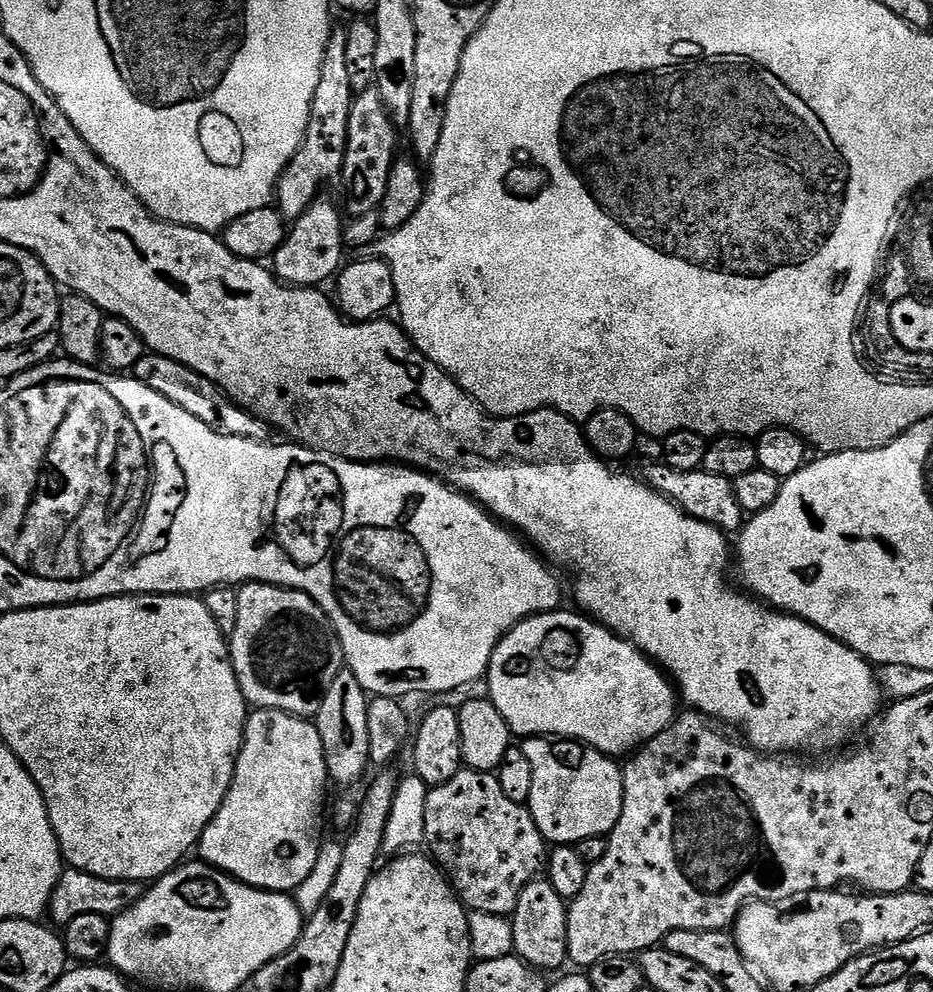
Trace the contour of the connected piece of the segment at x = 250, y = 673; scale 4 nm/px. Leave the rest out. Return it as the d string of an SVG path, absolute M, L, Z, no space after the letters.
M245 584L238 591L238 626L234 626L234 634L230 638L230 655L232 658L232 665L236 671L236 677L240 683L240 689L244 695L245 700L249 705L255 706L257 709L261 708L277 708L280 712L288 712L291 716L302 716L305 718L315 717L316 711L322 706L322 698L326 698L326 690L330 690L330 682L334 682L334 678L338 678L338 674L345 671L346 661L344 659L344 647L340 645L339 638L336 637L336 631L332 629L332 623L328 621L328 616L320 609L319 606L310 598L305 592L295 592L292 588L278 588L274 584Z

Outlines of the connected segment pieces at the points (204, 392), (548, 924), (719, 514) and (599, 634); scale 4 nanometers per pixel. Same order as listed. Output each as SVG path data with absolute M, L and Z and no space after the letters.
M149 351L142 358L138 358L138 362L130 370L130 376L131 379L142 382L142 386L154 390L154 394L162 394L162 398L170 398L174 406L182 406L182 410L194 414L194 418L206 422L206 426L210 426L218 434L261 442L269 439L269 425L235 404L217 384L210 382L210 378L190 370L190 366L182 366L182 362L174 362L174 358L166 358L162 354Z
M537 878L527 884L518 898L518 906L511 916L513 951L521 960L543 972L558 969L568 960L568 909L561 897L546 878Z
M648 462L643 467L644 483L653 488L655 492L661 492L672 504L677 504L686 515L719 528L725 534L739 533L740 529L744 527L746 514L742 510L742 506L738 506L738 498L734 494L732 481L703 470L699 472L674 470L663 462Z
M564 611L542 612L535 616L529 616L521 624L514 625L500 639L498 646L494 650L494 654L490 658L490 666L486 673L486 679L490 686L488 699L492 701L492 704L498 710L498 714L502 714L502 718L506 718L508 727L512 729L517 737L531 738L533 736L542 736L545 738L567 738L569 740L578 740L581 744L589 744L592 748L596 748L613 758L621 758L620 756L624 755L624 757L627 757L629 754L643 748L644 745L649 744L655 736L662 734L662 730L666 730L672 725L673 720L678 715L678 707L676 708L676 704L678 705L677 689L674 687L671 679L661 671L656 661L648 659L629 640L624 640L622 637L616 635L615 632L611 632L610 629L604 627L603 624L596 623L595 620L581 614L579 611Z

